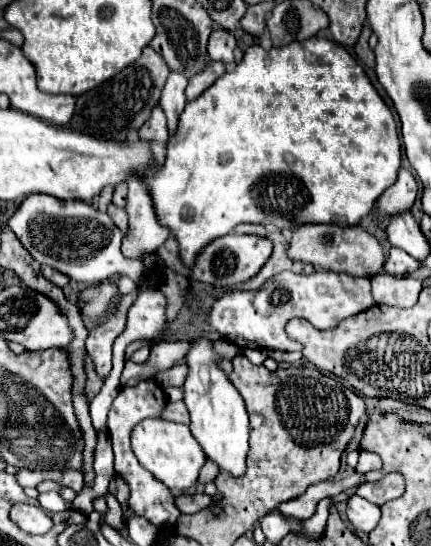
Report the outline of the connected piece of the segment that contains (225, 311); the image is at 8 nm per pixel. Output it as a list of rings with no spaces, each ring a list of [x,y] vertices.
[[[283,271],[279,275],[273,275],[263,283],[261,289],[257,291],[235,291],[235,293],[225,293],[219,297],[207,315],[209,325],[229,343],[235,343],[239,349],[269,349],[269,351],[299,351],[299,343],[291,341],[285,335],[285,325],[289,319],[303,317],[307,319],[315,329],[331,329],[339,321],[357,315],[365,311],[367,307],[373,307],[375,301],[371,297],[371,283],[367,277],[353,277],[347,273],[331,273],[331,271],[315,271],[311,275],[297,275],[291,271]]]

